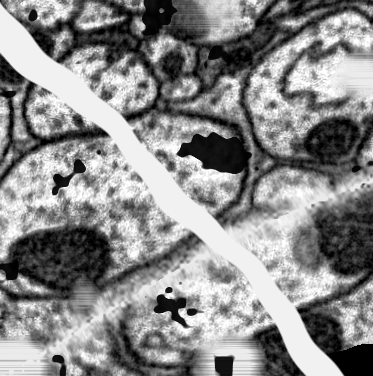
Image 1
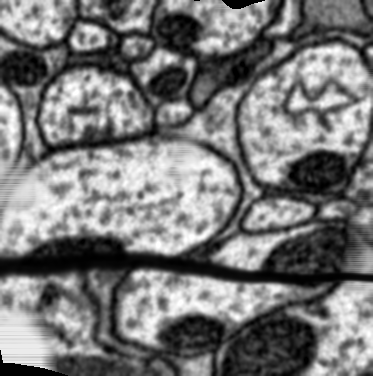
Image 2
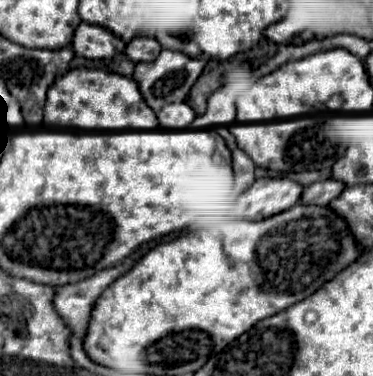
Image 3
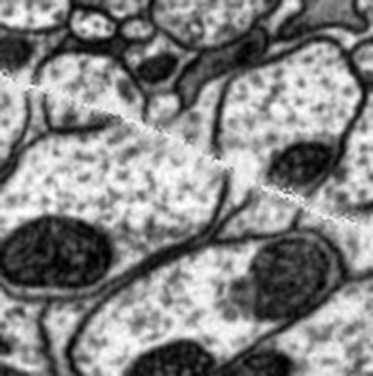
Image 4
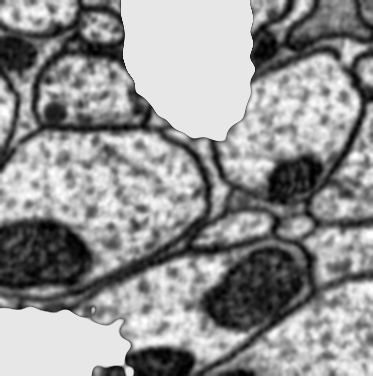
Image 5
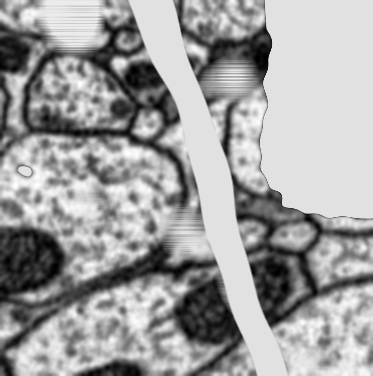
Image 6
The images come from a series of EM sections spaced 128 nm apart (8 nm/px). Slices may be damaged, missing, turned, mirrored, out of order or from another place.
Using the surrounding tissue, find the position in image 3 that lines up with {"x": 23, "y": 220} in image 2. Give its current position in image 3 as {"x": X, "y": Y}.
{"x": 25, "y": 176}

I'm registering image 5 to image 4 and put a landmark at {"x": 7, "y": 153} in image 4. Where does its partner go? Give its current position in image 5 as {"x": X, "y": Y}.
{"x": 0, "y": 151}

